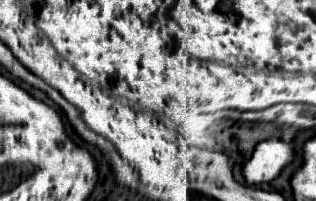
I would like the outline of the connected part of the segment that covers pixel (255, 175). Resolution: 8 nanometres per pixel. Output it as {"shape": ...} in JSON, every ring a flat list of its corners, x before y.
{"shape":[[267,139,255,145,251,159,243,165,243,177,249,185,273,181,281,169,293,159,293,145]]}

